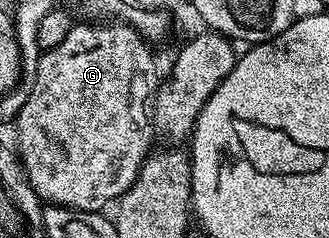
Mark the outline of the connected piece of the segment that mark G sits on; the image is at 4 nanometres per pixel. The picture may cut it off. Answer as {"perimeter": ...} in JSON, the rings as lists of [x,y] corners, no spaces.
{"perimeter":[[[73,24],[70,35],[58,47],[40,54],[28,98],[16,116],[16,130],[24,177],[41,202],[82,211],[103,210],[103,205],[111,206],[132,186],[153,148],[150,106],[162,77],[156,74],[153,46],[132,25],[119,24]]]}

